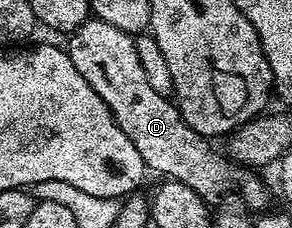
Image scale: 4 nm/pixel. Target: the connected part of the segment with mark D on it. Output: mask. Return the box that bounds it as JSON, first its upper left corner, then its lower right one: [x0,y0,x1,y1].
[66,18,269,210]

